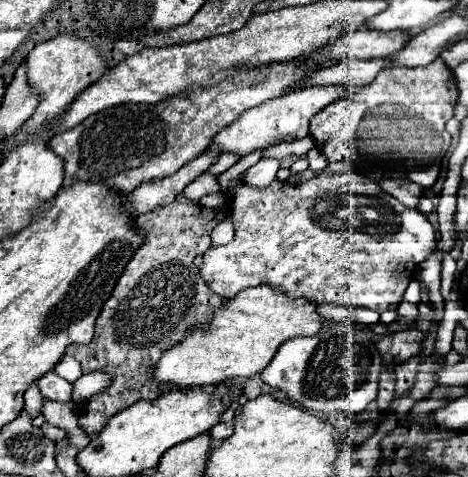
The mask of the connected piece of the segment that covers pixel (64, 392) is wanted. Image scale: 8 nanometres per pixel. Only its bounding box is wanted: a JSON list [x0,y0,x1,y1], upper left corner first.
[38,370,72,402]

